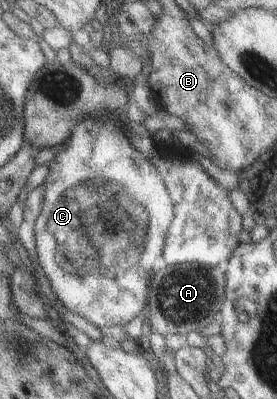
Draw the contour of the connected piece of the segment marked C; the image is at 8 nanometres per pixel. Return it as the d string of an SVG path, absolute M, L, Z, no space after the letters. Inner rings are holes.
M103 116L84 118L80 123L74 124L66 140L67 142L63 142L60 147L57 147L58 151L47 163L48 172L40 184L43 187L43 194L40 200L40 211L34 222L38 262L53 294L56 296L56 300L59 300L69 312L85 318L95 327L124 325L134 316L141 315L140 310L145 307L150 270L154 263L153 260L160 256L165 242L165 235L172 219L172 204L164 187L162 176L157 172L157 169L152 166L147 157L131 145L125 133L121 133L111 119Z

